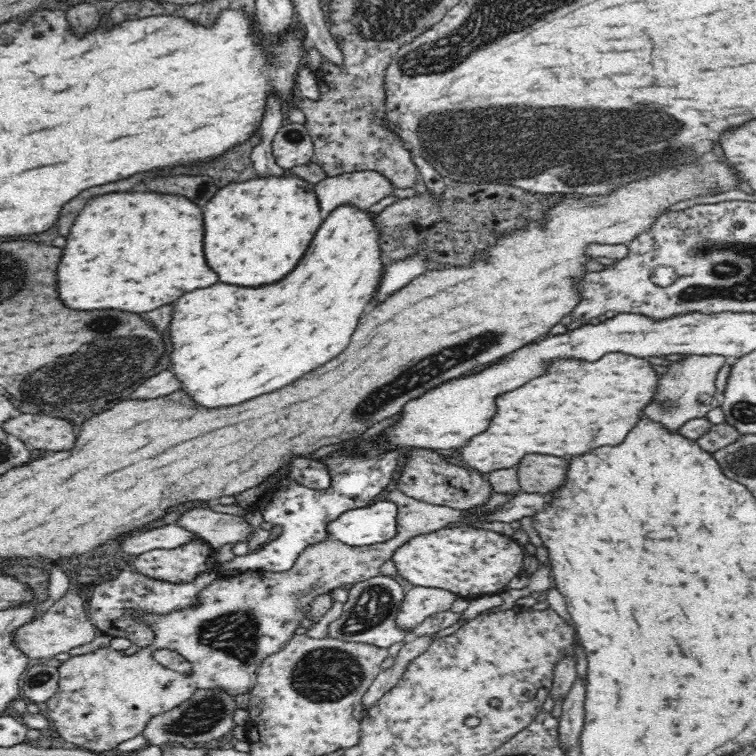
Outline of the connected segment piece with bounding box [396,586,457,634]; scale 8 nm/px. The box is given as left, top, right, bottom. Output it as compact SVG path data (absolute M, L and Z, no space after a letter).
M414 586L404 595L396 616L397 626L410 634L428 616L450 611L456 597L456 594L443 589Z

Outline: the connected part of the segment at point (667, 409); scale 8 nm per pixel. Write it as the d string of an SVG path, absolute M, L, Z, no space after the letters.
M686 354L685 358L674 361L667 367L668 374L660 376L660 388L656 390L654 400L644 408L644 414L660 424L666 430L678 430L685 422L692 418L702 418L706 413L721 404L714 399L716 374L726 364L726 357L722 355L694 355Z

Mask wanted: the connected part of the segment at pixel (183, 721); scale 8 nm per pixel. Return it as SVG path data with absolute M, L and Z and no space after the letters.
M198 689L187 701L150 718L141 734L146 738L147 745L157 747L168 742L178 742L181 745L186 742L209 742L225 737L225 734L234 728L236 708L236 696L228 695L222 689Z

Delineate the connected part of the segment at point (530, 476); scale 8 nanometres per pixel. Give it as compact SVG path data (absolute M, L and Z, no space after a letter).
M528 454L517 466L521 491L527 493L552 493L564 484L568 462L556 456Z

